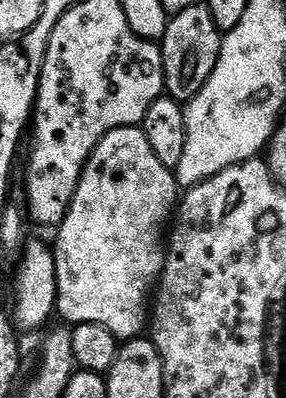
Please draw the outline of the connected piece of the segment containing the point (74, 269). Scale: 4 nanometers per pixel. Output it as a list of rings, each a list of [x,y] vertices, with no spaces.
[[[143,127],[119,128],[113,132],[107,132],[102,138],[102,142],[98,142],[98,146],[92,152],[88,165],[85,166],[84,173],[80,176],[76,193],[72,195],[72,201],[68,203],[68,212],[64,215],[64,220],[58,225],[58,231],[55,233],[55,235],[57,234],[56,244],[54,243],[56,253],[56,312],[59,315],[64,315],[69,320],[69,322],[67,321],[69,325],[98,322],[98,326],[106,326],[106,330],[113,332],[117,340],[121,342],[137,339],[143,333],[140,332],[143,328],[145,331],[150,320],[150,297],[157,287],[160,273],[164,271],[166,225],[169,223],[177,204],[178,185],[173,169],[162,166],[162,162],[158,162],[154,150],[150,150],[150,142],[146,142]]]

